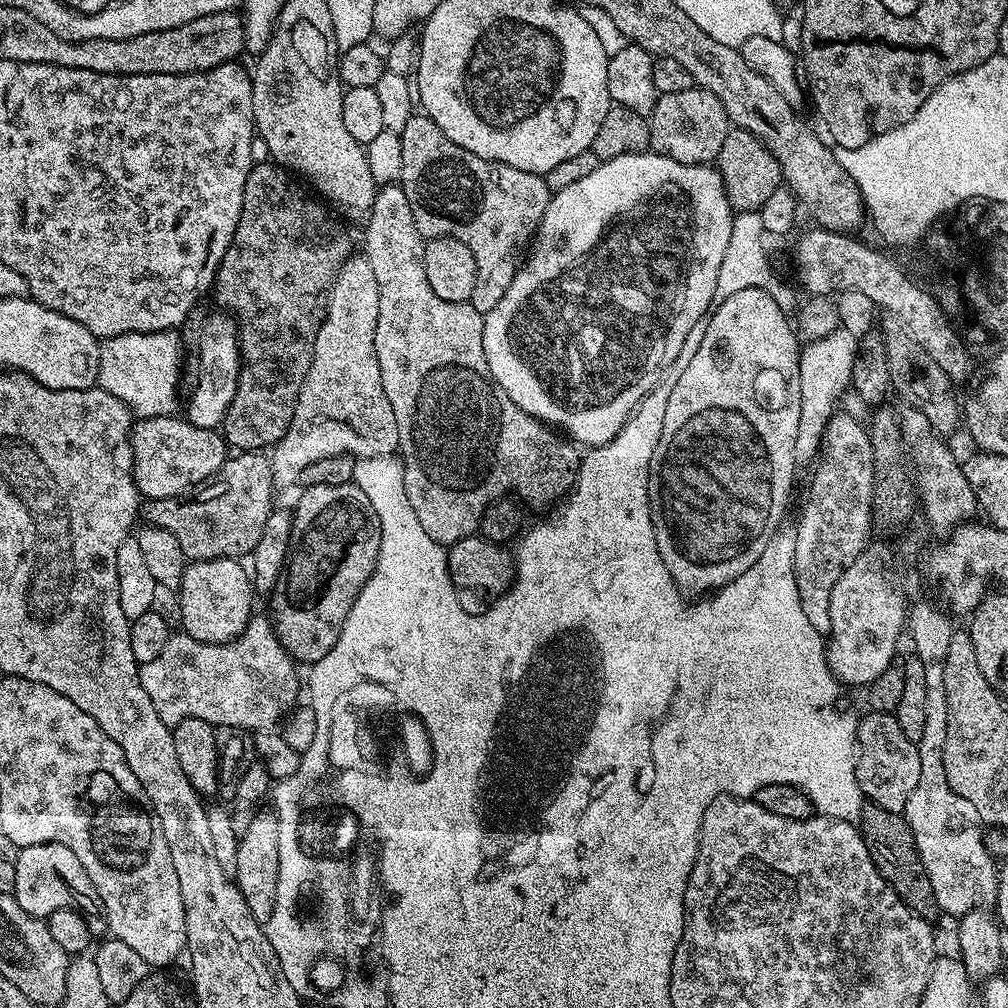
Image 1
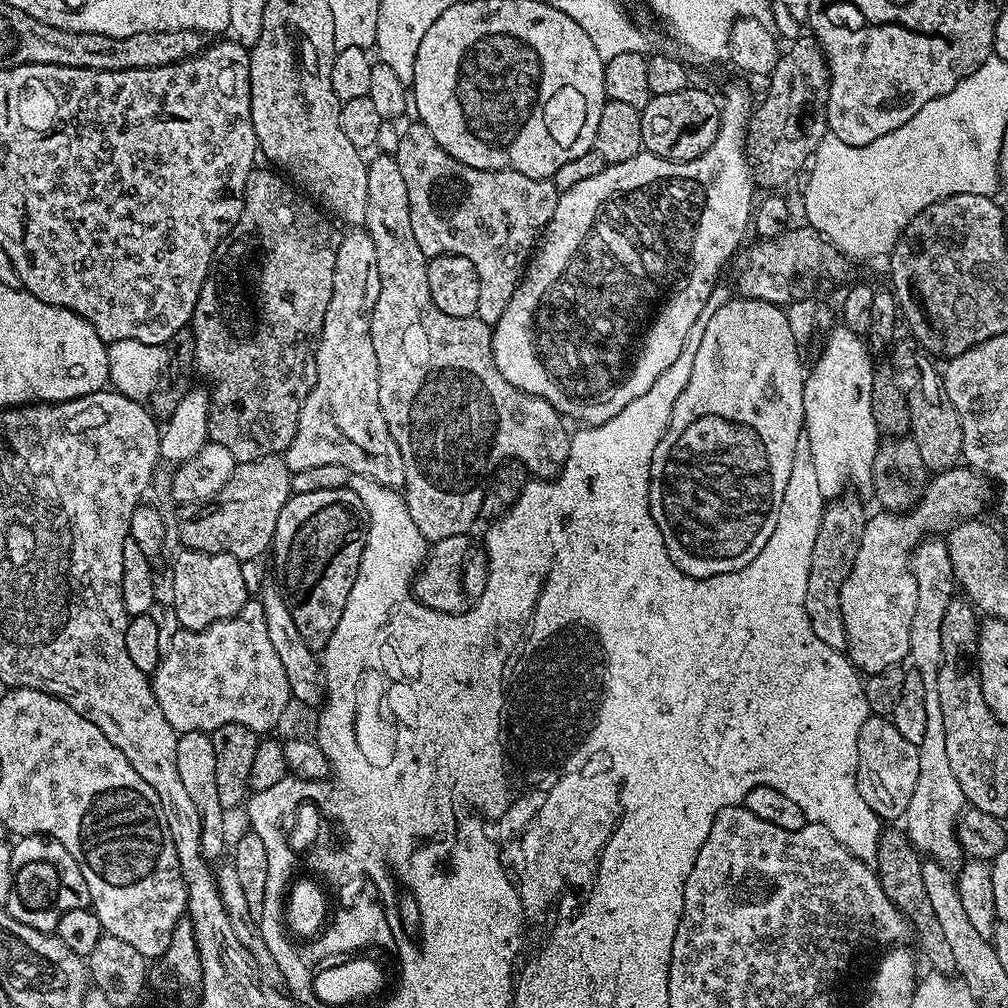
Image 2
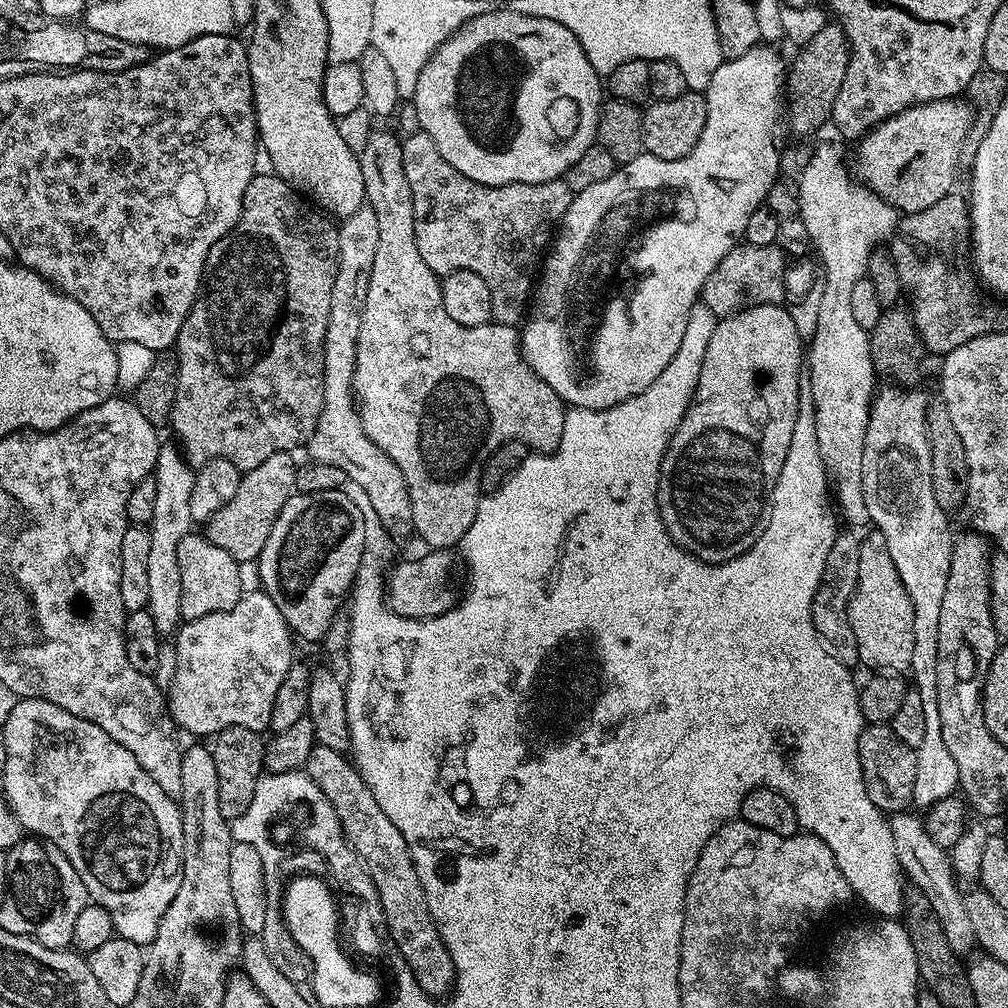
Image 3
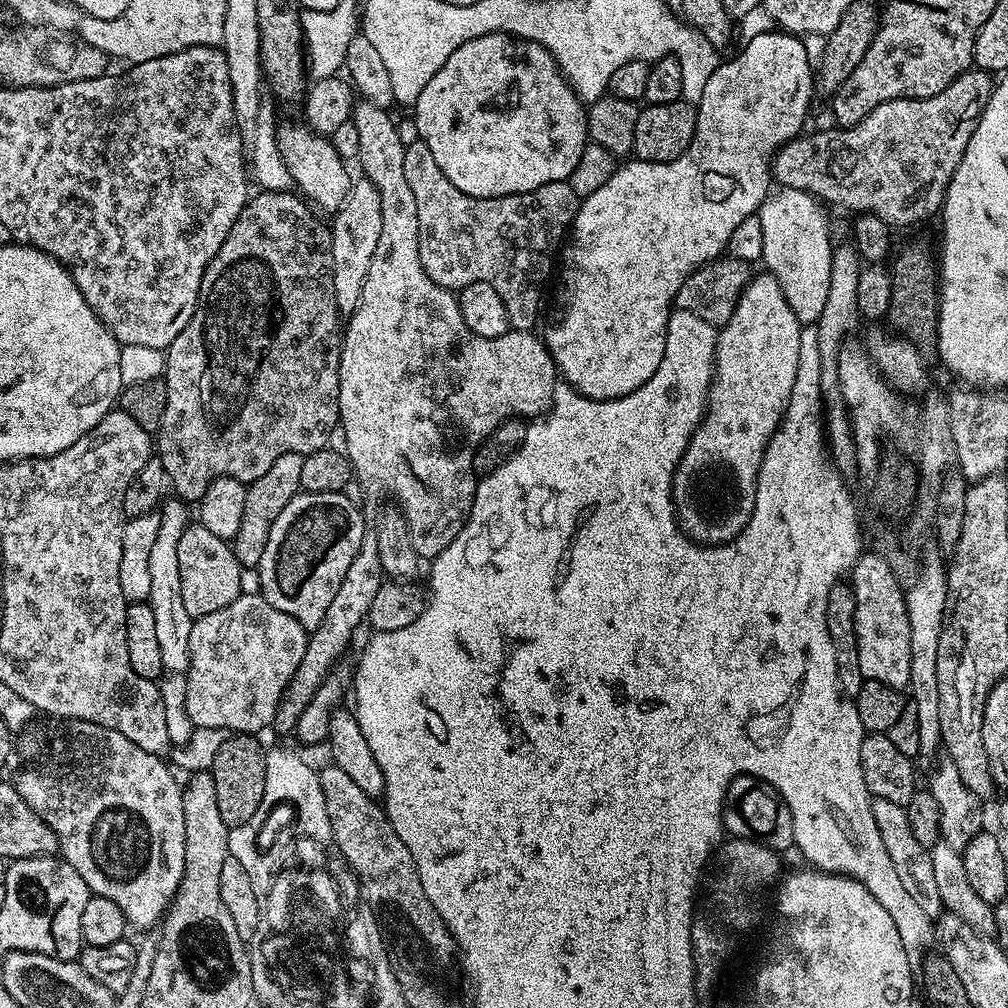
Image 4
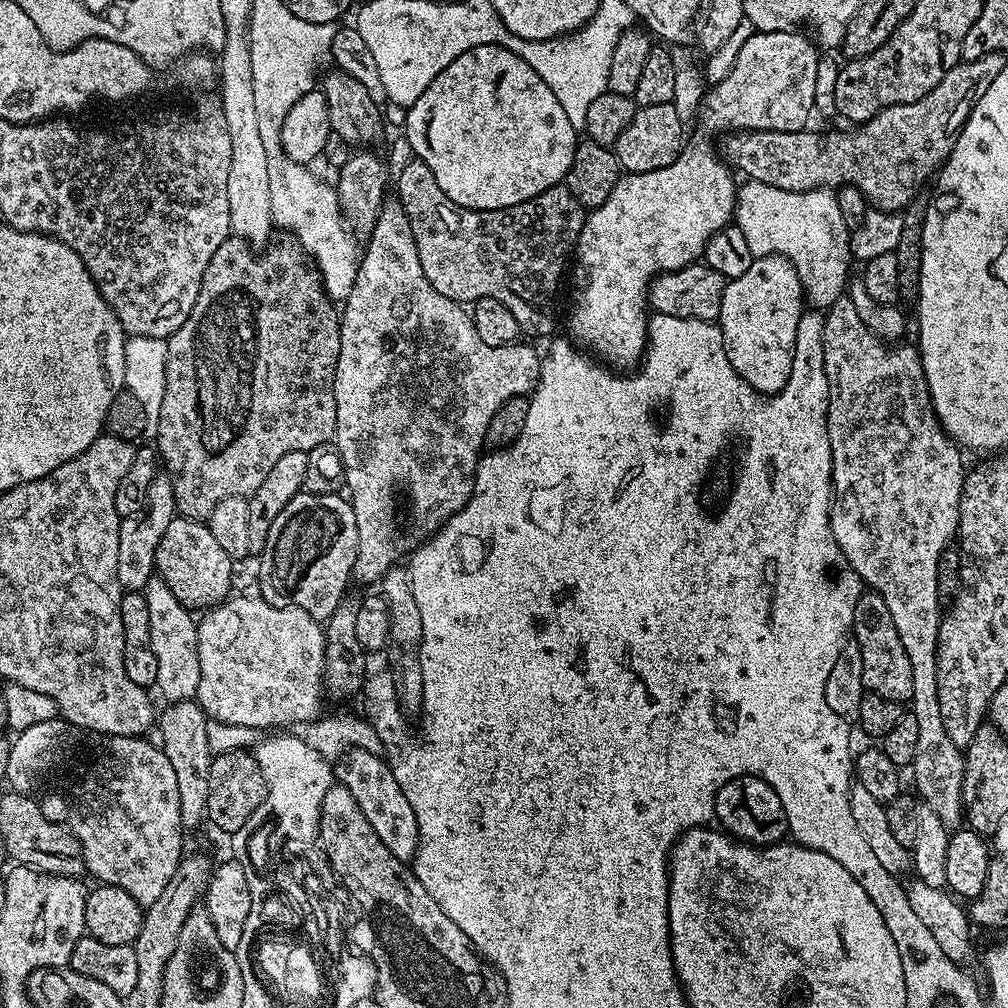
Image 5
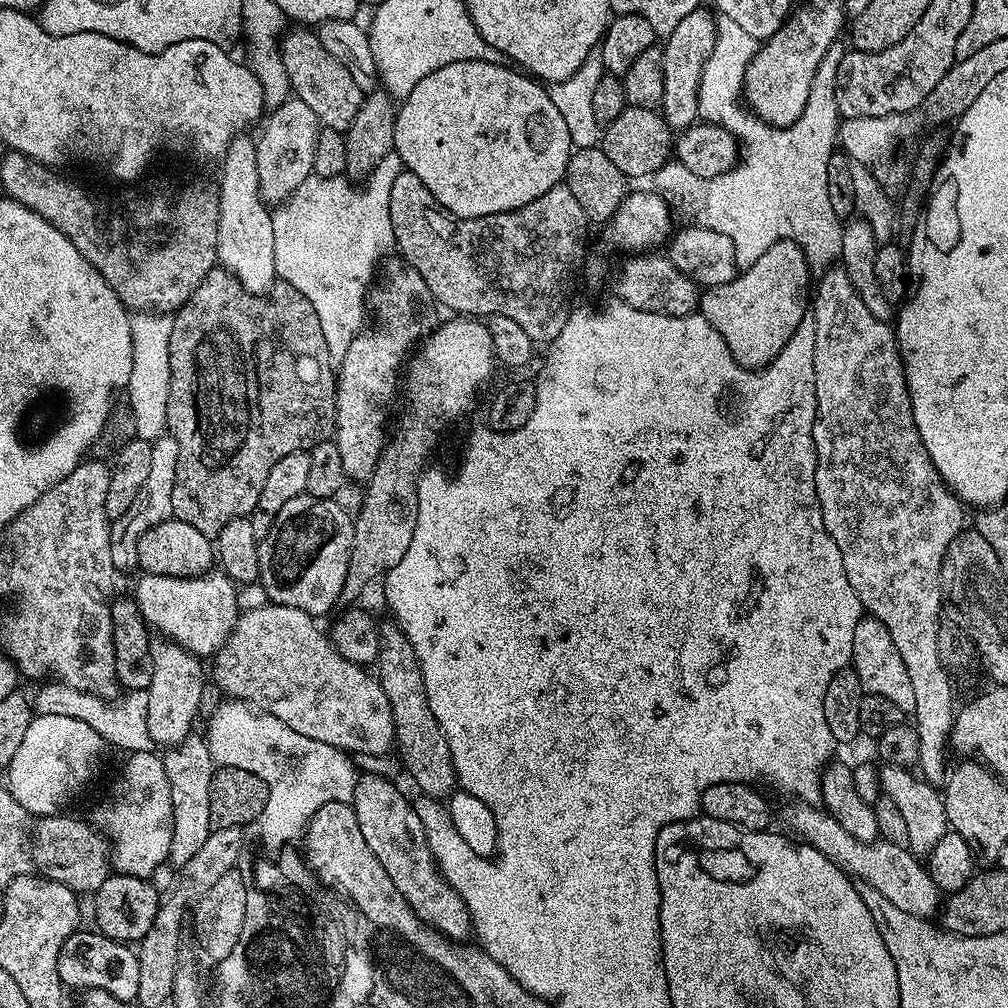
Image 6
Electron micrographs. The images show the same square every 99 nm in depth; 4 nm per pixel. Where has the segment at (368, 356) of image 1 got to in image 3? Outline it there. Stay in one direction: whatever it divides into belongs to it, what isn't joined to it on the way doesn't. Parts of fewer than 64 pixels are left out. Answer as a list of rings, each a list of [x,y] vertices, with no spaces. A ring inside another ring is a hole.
[[[367,206],[354,210],[354,214],[343,217],[338,228],[338,270],[334,278],[334,290],[330,294],[330,322],[326,326],[324,339],[324,405],[322,414],[316,423],[316,429],[306,445],[309,457],[318,462],[326,462],[326,466],[338,466],[345,472],[347,479],[358,482],[362,490],[370,498],[374,510],[380,516],[382,526],[389,537],[412,536],[412,507],[410,494],[406,486],[406,478],[402,478],[402,470],[387,454],[366,434],[360,421],[360,409],[352,391],[354,382],[354,366],[356,365],[356,347],[358,346],[358,326],[362,326],[362,310],[366,306],[366,290],[370,286],[370,270],[374,270],[374,250],[378,250],[378,214]]]

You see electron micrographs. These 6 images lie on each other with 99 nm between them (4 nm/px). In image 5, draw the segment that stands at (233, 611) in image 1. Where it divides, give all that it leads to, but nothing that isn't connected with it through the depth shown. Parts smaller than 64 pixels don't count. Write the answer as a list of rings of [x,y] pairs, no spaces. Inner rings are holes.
[[[177,514],[166,529],[166,534],[162,534],[162,542],[158,542],[156,572],[159,579],[174,590],[174,598],[182,601],[189,610],[208,610],[229,599],[233,591],[232,568],[234,561],[228,557],[226,550],[222,550],[203,520],[191,520]]]

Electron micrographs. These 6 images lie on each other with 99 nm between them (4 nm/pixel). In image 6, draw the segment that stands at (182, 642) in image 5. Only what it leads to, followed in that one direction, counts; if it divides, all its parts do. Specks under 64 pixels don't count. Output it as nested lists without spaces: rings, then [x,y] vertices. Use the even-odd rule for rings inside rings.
[[[156,638],[153,639],[152,642],[152,657],[154,658],[154,678],[150,678],[150,686],[146,690],[146,699],[148,702],[148,713],[146,714],[146,726],[148,727],[146,736],[149,741],[152,740],[156,744],[164,744],[163,746],[171,746],[174,744],[180,744],[183,740],[185,740],[188,735],[193,731],[192,723],[196,720],[196,711],[200,708],[200,699],[204,696],[204,676],[206,680],[206,668],[202,665],[201,657],[195,656],[193,652],[188,652],[182,645],[180,644],[173,644],[171,640],[167,638]]]

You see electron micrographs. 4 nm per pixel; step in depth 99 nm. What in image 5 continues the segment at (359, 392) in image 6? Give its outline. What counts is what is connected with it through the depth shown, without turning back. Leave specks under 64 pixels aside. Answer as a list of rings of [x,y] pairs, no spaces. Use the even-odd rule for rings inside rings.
[[[395,198],[385,199],[378,214],[378,222],[372,227],[372,233],[366,238],[366,247],[360,258],[360,269],[354,278],[354,286],[350,294],[342,302],[340,312],[340,353],[334,374],[334,402],[336,403],[336,435],[334,443],[342,454],[344,467],[344,482],[347,488],[346,496],[354,510],[354,518],[360,516],[358,532],[364,532],[364,540],[368,540],[368,548],[376,548],[380,556],[384,550],[394,544],[392,528],[387,524],[392,511],[396,508],[396,484],[401,484],[412,495],[410,504],[412,516],[420,520],[425,533],[435,533],[436,529],[449,520],[456,512],[461,512],[466,502],[476,490],[476,465],[478,451],[476,448],[485,447],[484,435],[490,426],[490,418],[507,400],[516,396],[528,396],[535,393],[536,384],[540,381],[541,353],[535,352],[528,342],[517,342],[506,346],[486,346],[482,338],[478,338],[478,330],[474,330],[474,322],[469,309],[456,300],[446,298],[446,294],[438,294],[434,286],[430,286],[430,278],[422,271],[422,262],[418,262],[418,246],[414,242],[414,234],[410,230],[410,218],[406,218],[406,210]]]

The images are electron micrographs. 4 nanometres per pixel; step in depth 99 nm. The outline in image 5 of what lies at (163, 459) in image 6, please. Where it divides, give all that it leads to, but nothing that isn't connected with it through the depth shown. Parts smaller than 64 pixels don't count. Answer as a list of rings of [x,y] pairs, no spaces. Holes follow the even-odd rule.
[[[158,474],[146,490],[146,503],[142,510],[123,517],[118,534],[118,582],[124,592],[143,592],[144,587],[154,578],[156,572],[156,551],[162,534],[166,534],[170,522],[176,517],[176,499],[172,477]]]

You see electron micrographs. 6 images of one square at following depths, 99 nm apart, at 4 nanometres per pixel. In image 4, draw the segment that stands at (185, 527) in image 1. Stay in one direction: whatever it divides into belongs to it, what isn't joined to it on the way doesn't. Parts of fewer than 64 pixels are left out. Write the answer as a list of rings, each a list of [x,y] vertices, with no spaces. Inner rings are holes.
[[[298,452],[282,454],[262,474],[262,478],[252,481],[248,485],[246,494],[246,510],[242,510],[242,526],[238,526],[238,534],[231,540],[232,553],[238,558],[238,562],[245,569],[255,569],[262,558],[262,550],[266,550],[266,538],[270,538],[270,526],[274,526],[274,518],[286,510],[286,506],[302,490],[300,487],[300,475],[302,474],[302,462],[304,456]]]

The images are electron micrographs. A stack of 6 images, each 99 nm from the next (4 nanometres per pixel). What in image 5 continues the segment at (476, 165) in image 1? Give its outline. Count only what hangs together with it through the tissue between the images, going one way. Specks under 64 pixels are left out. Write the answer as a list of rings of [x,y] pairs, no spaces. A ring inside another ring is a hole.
[[[413,159],[395,177],[395,199],[410,218],[418,246],[418,262],[438,294],[468,306],[482,298],[498,298],[518,318],[525,337],[548,336],[556,328],[556,291],[584,225],[586,209],[563,183],[502,210],[459,208],[434,182],[430,166]]]

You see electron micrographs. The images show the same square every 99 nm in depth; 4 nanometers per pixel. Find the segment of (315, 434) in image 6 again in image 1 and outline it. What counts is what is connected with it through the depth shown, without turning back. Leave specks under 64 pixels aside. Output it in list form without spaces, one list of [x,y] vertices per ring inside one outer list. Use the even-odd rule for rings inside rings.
[[[260,162],[253,163],[250,174],[246,178],[246,190],[242,198],[242,214],[240,215],[240,221],[234,230],[230,246],[218,266],[218,270],[216,271],[216,283],[214,285],[216,304],[220,307],[217,309],[227,310],[231,313],[238,325],[238,335],[240,338],[240,377],[238,378],[238,390],[234,390],[234,402],[230,402],[230,406],[228,407],[228,413],[222,425],[222,435],[233,449],[246,452],[271,449],[286,434],[286,430],[290,426],[290,418],[294,418],[294,406],[298,402],[300,387],[312,365],[314,342],[318,338],[318,330],[324,321],[324,310],[328,292],[334,286],[334,282],[338,278],[342,266],[354,252],[352,240],[348,237],[347,230],[343,228],[345,225],[341,223],[339,219],[336,219],[337,221],[331,220],[331,218],[328,217],[329,209],[325,207],[323,203],[320,203],[321,205],[315,204],[306,193],[299,192],[299,190],[292,185],[293,177],[289,175],[285,169],[277,166],[275,163],[267,163],[268,164],[260,164]]]

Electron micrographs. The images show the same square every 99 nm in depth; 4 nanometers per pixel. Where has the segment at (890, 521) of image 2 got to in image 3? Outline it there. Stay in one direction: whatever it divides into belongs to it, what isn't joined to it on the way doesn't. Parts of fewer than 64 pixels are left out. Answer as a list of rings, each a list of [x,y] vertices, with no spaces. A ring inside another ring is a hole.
[[[875,530],[869,531],[861,539],[860,542],[860,553],[858,554],[858,582],[856,583],[856,593],[852,595],[852,601],[848,607],[848,617],[850,618],[850,626],[854,630],[854,638],[858,638],[858,654],[860,655],[860,664],[863,667],[872,669],[868,670],[883,670],[888,674],[904,674],[909,671],[912,667],[912,659],[914,658],[914,606],[910,602],[910,594],[906,594],[906,586],[902,586],[900,581],[900,575],[898,570],[894,566],[894,562],[890,558],[890,550],[886,546],[886,538],[882,533]]]

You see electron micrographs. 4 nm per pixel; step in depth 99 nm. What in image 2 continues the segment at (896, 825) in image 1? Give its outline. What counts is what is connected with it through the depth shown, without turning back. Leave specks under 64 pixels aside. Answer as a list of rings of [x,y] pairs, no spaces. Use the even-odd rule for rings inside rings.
[[[889,827],[889,830],[881,831],[878,842],[878,854],[874,861],[875,871],[880,878],[882,890],[886,890],[886,898],[894,902],[894,906],[904,915],[908,923],[911,935],[916,936],[916,944],[924,955],[929,969],[949,974],[956,972],[954,954],[950,950],[946,934],[938,922],[938,914],[934,914],[934,906],[930,902],[930,894],[926,894],[926,882],[922,882],[922,856],[909,840],[907,831]]]

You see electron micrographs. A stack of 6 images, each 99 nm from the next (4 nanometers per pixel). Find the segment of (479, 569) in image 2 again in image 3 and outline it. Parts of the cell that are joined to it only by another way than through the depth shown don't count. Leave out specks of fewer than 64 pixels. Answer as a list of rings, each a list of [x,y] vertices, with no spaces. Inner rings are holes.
[[[428,550],[425,553],[425,556],[420,556],[417,560],[402,561],[393,570],[392,577],[387,577],[388,606],[394,614],[402,618],[427,620],[429,616],[441,616],[442,613],[455,608],[462,595],[461,585],[460,588],[456,585],[457,557],[448,550]]]

